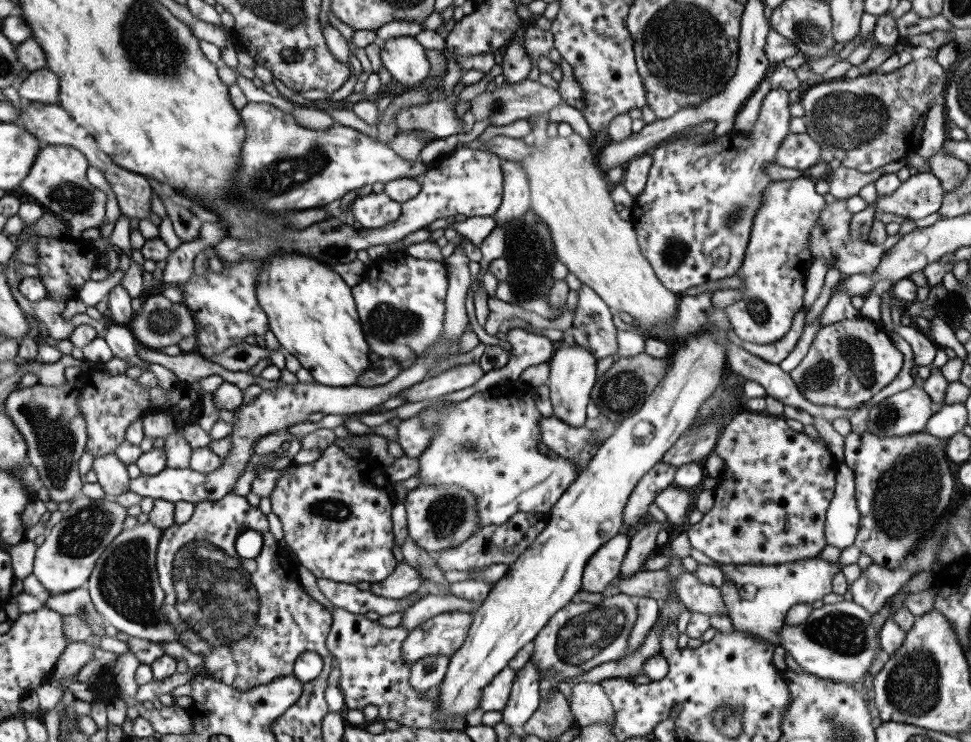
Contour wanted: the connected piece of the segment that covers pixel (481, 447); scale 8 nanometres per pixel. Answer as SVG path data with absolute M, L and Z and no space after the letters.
M509 380L495 388L475 392L454 406L444 408L429 446L416 458L416 476L421 480L419 485L459 485L467 489L476 498L480 528L489 524L503 524L516 512L541 512L547 515L577 474L572 460L563 456L551 458L537 451L542 416L533 403L534 399L532 388L525 391L523 386L517 386L516 380Z

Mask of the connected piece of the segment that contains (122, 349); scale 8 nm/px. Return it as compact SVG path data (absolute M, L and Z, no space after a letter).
M105 321L101 325L100 330L100 335L105 343L107 343L113 357L125 360L125 362L129 363L130 367L144 367L145 371L148 370L148 363L142 362L137 353L135 353L134 336L127 326Z

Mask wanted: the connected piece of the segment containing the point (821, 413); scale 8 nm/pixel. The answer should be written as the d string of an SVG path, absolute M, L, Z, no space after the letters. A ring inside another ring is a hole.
M727 342L727 345L725 345L725 351L726 364L731 371L733 371L735 374L740 374L747 380L753 380L753 382L757 382L759 386L764 388L766 396L771 396L771 398L778 400L783 405L786 404L787 406L795 406L799 410L804 410L811 416L819 416L823 420L827 420L829 422L835 420L835 418L844 417L849 419L849 417L853 416L858 410L860 410L860 408L865 406L865 403L861 403L855 405L853 408L842 409L835 408L835 406L813 404L812 402L809 402L803 398L803 395L799 392L799 390L796 390L795 383L791 380L789 374L781 371L778 365L768 363L767 361L764 361L763 359L750 354L749 352L746 352L743 350L743 348L739 348L730 342Z

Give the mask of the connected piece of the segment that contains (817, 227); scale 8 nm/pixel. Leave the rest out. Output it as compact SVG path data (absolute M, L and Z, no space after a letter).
M835 199L835 204L826 204L823 212L819 212L815 224L808 230L808 251L812 258L820 256L824 258L828 268L836 268L840 274L854 275L864 274L871 275L878 265L880 256L884 253L884 248L894 245L901 236L899 233L887 235L884 243L874 245L866 241L854 240L849 237L849 220L851 212L845 208L845 200Z

